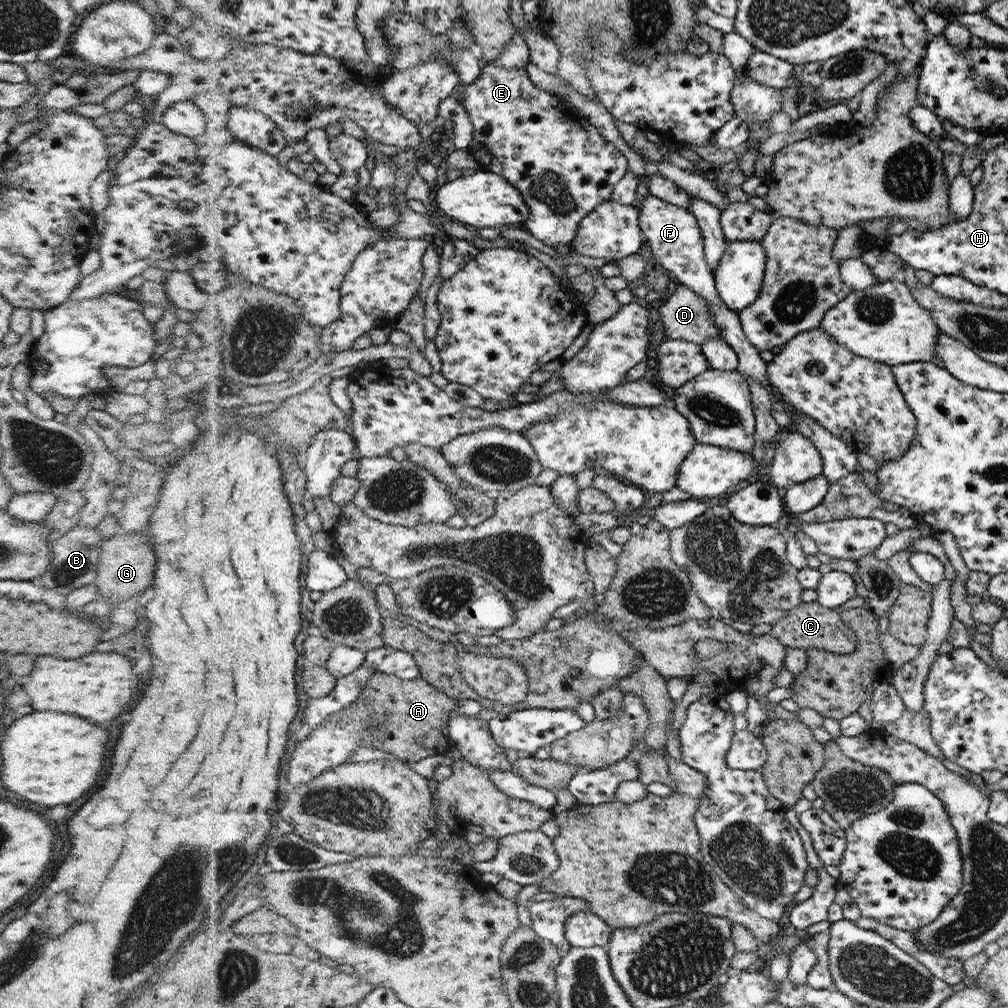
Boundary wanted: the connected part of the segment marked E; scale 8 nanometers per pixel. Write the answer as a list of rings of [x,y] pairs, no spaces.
[[[485,65],[478,80],[463,86],[462,91],[462,104],[473,126],[473,142],[468,150],[481,164],[482,171],[502,176],[520,191],[530,208],[530,215],[524,222],[527,232],[549,247],[574,241],[579,223],[596,207],[610,201],[615,186],[624,179],[626,155],[608,142],[568,99],[534,86],[526,68]]]

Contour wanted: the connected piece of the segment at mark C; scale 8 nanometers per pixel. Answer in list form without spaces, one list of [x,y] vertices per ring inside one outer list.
[[[818,601],[801,602],[793,608],[784,618],[772,625],[771,633],[784,644],[786,648],[794,647],[805,650],[820,649],[830,653],[852,654],[858,648],[858,640],[855,632],[847,628],[837,610],[828,610]]]

